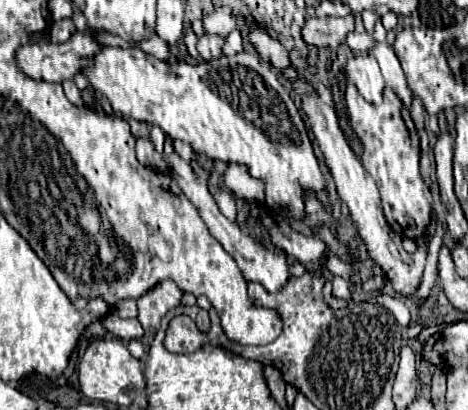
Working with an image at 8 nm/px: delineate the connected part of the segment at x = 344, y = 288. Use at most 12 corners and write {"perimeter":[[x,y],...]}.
{"perimeter":[[333,278],[333,296],[341,300],[353,298],[349,280]]}

